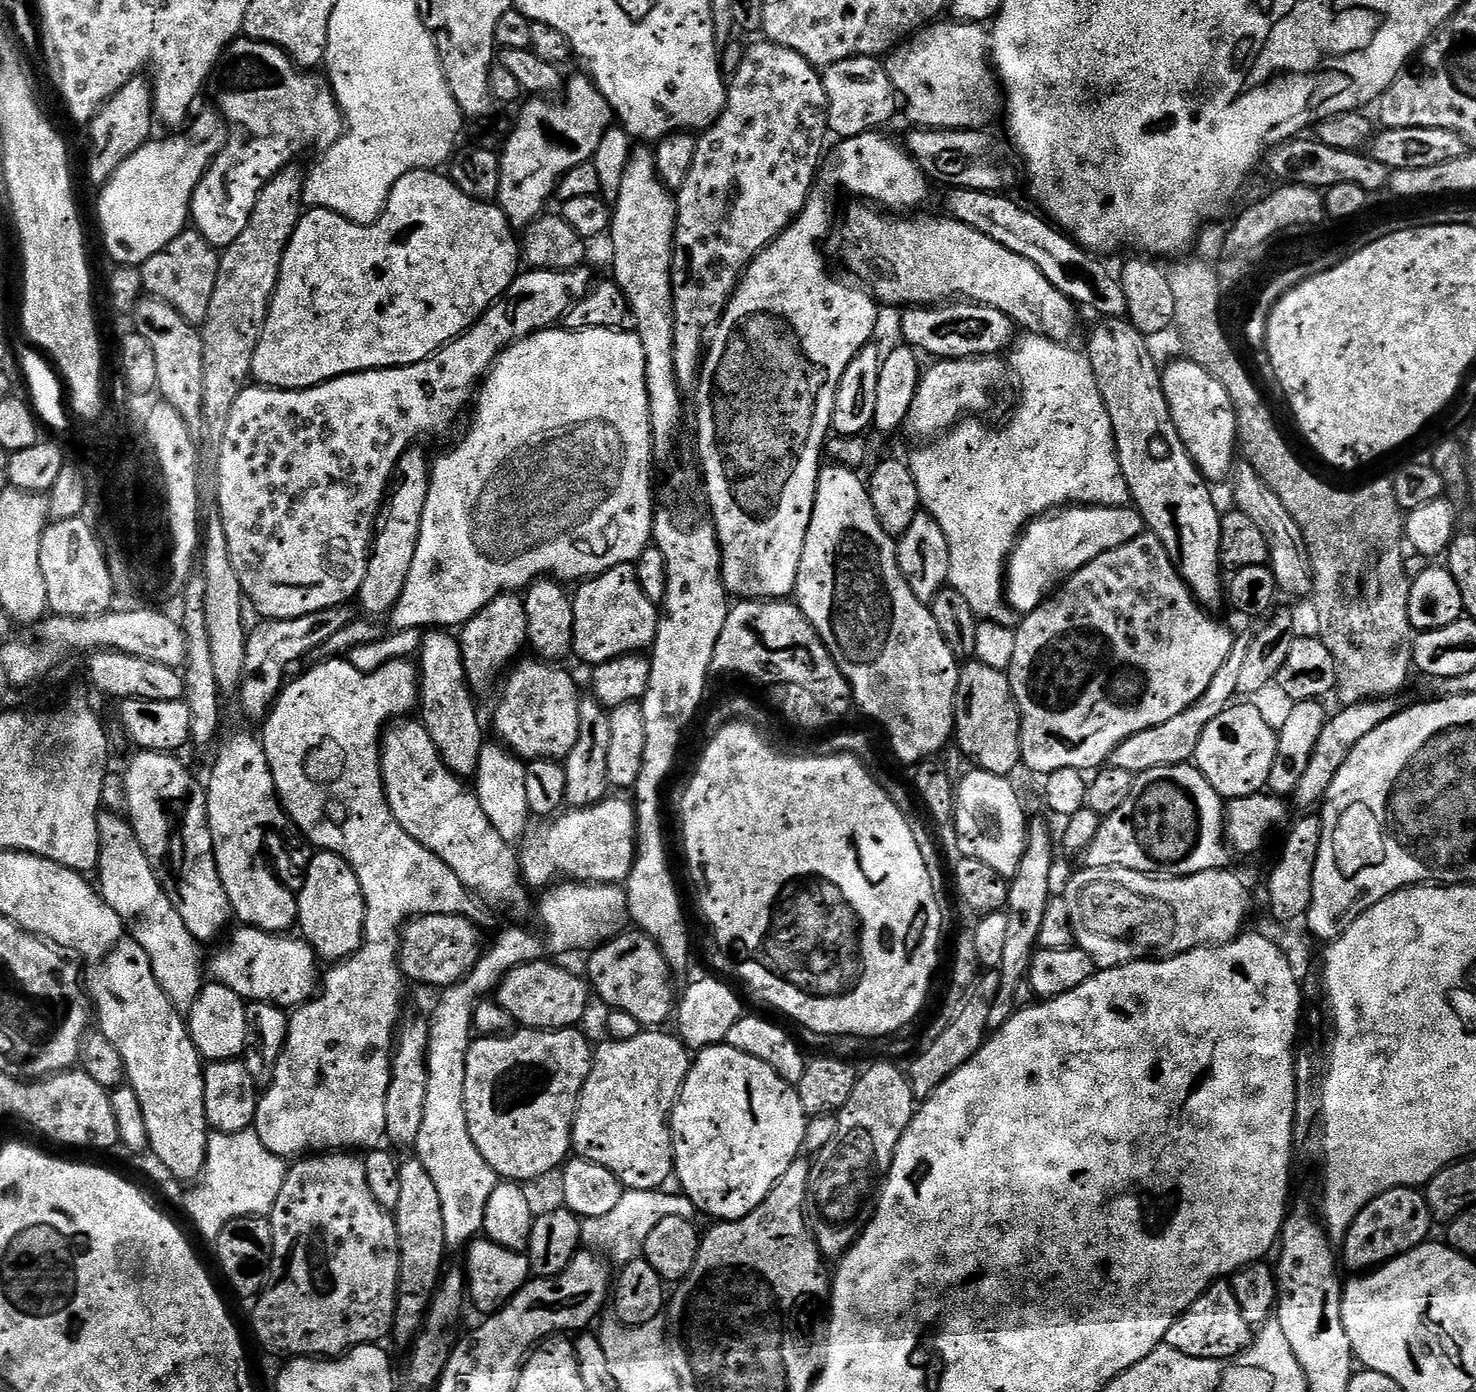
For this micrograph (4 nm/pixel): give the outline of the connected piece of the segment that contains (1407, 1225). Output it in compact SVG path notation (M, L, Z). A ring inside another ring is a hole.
M1391 1188L1382 1194L1378 1194L1378 1198L1371 1200L1358 1214L1358 1218L1354 1218L1350 1230L1342 1237L1342 1244L1344 1244L1343 1263L1345 1260L1353 1268L1351 1271L1356 1274L1364 1274L1369 1270L1375 1270L1380 1265L1387 1264L1396 1256L1405 1256L1408 1252L1419 1248L1429 1239L1428 1231L1431 1228L1434 1228L1434 1221L1423 1191L1414 1188Z

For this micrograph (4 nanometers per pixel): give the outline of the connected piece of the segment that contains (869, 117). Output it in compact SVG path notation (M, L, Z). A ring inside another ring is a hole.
M855 56L834 62L823 69L824 89L828 99L828 130L840 140L883 129L883 124L898 112L896 87L890 82L888 69L875 56Z

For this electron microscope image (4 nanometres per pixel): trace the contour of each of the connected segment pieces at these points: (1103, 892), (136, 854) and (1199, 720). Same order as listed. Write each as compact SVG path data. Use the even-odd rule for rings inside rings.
M1081 867L1081 872L1076 872L1068 880L1068 885L1062 889L1062 895L1066 906L1070 910L1070 926L1075 947L1086 950L1090 958L1095 962L1097 969L1119 968L1122 964L1130 964L1133 960L1166 960L1170 956L1177 956L1183 952L1189 952L1195 948L1211 948L1218 944L1228 944L1241 935L1244 919L1248 916L1248 888L1232 873L1232 870L1223 868L1211 868L1198 874L1189 876L1169 876L1167 874L1149 874L1138 870L1126 870L1125 868L1090 868Z
M107 810L101 811L98 818L98 834L100 835L100 863L98 865L98 877L100 876L100 884L98 883L98 891L107 904L114 910L114 914L118 914L118 918L122 918L124 927L128 929L132 939L137 940L142 946L142 950L146 950L146 954L150 958L150 966L154 970L154 978L158 978L158 982L162 986L162 990L166 994L166 998L170 998L170 1002L181 1010L191 1010L194 1002L198 998L202 987L202 979L200 980L200 968L202 972L202 960L200 964L201 945L190 934L190 930L186 930L186 922L182 922L182 918L178 918L178 910L174 910L174 906L170 902L170 898L164 892L164 887L158 882L158 878L154 874L154 870L150 866L150 862L146 858L146 854L142 850L142 846L138 842L138 838L134 834L131 823L123 815Z
M1237 639L1230 650L1230 658L1226 658L1226 662L1222 662L1222 666L1218 669L1218 674L1214 674L1214 682L1210 682L1210 690L1206 690L1206 694L1202 694L1202 698L1194 702L1194 706L1170 718L1170 722L1162 722L1162 726L1150 726L1150 730L1142 730L1126 738L1126 742L1122 742L1113 750L1111 767L1139 774L1146 770L1154 770L1158 766L1189 763L1198 750L1198 738L1202 738L1202 730L1206 730L1206 726L1210 726L1210 722L1214 722L1214 718L1218 718L1218 714L1225 712L1237 699L1238 674L1241 673L1248 645L1247 639Z

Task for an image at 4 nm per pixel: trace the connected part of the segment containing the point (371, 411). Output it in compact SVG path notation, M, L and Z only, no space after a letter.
M581 266L565 272L521 271L512 281L512 285L457 340L450 341L433 356L427 356L417 364L407 364L401 368L373 368L371 372L352 372L349 376L339 376L333 380L327 380L325 384L316 384L312 388L285 390L249 386L242 390L242 394L238 394L238 402L234 402L234 410L230 410L230 422L226 426L225 437L222 438L219 455L214 460L217 504L215 507L222 518L222 530L226 530L226 542L230 545L230 562L234 562L238 582L242 586L245 597L256 603L257 610L261 612L259 615L263 619L302 618L302 614L314 614L318 610L348 604L359 597L362 578L366 578L368 569L368 554L376 526L376 517L380 514L380 506L384 503L384 494L388 490L398 458L402 458L402 454L420 442L423 436L440 436L443 432L451 430L452 423L463 414L464 407L467 404L469 407L473 403L473 389L487 376L492 363L500 357L505 348L532 335L533 332L543 332L544 329L563 321L564 315L588 293L594 283L594 277L586 269L587 267Z

